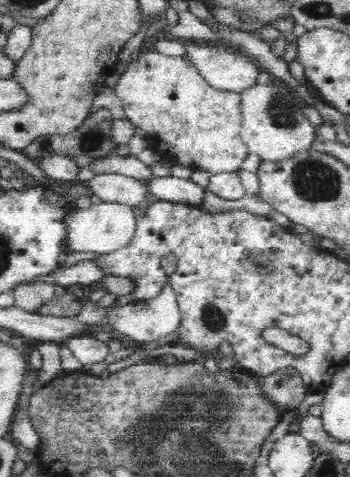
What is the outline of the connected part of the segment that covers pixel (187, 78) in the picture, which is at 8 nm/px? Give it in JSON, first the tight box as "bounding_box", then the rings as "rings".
{"bounding_box":[115,50,250,174],"rings":[[[157,50],[144,52],[137,61],[132,61],[121,75],[115,87],[125,110],[125,115],[134,126],[162,141],[166,151],[162,157],[185,165],[192,170],[204,169],[212,174],[236,172],[241,169],[243,159],[250,153],[241,139],[241,96],[238,92],[228,92],[212,88],[202,78],[192,62],[184,57],[168,57]]]}

